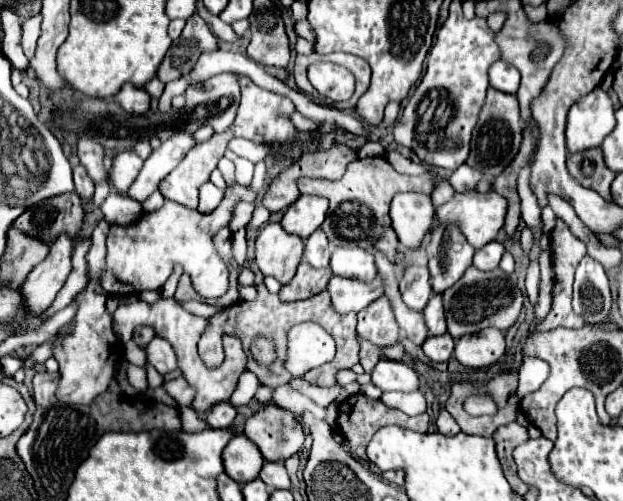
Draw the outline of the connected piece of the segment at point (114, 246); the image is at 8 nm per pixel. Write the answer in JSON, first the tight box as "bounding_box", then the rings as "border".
{"bounding_box":[101,185,257,297],"border":[[[227,185],[225,197],[221,205],[211,213],[201,214],[191,211],[175,201],[165,201],[165,205],[157,211],[143,213],[139,219],[117,225],[113,223],[107,233],[107,257],[105,267],[101,271],[101,287],[109,295],[133,295],[145,289],[161,289],[163,283],[171,277],[175,263],[183,267],[185,273],[191,275],[194,289],[201,297],[221,297],[229,289],[229,269],[219,257],[213,237],[219,229],[229,227],[233,219],[235,205],[239,201],[255,203],[257,193],[245,185]]]}

